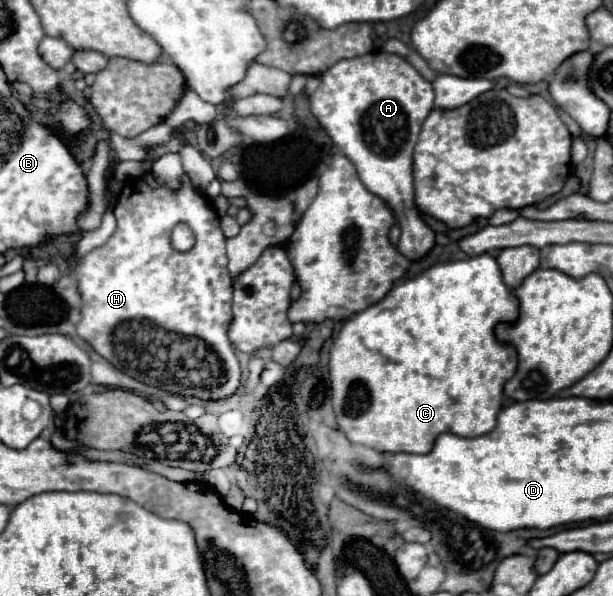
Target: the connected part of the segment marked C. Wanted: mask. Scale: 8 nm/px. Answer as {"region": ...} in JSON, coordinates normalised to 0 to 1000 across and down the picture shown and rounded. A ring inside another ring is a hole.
{"region":[[[780,426],[763,436],[747,440],[728,440],[728,443],[708,443],[698,453],[679,460],[675,466],[656,470],[639,480],[639,487],[613,510],[600,513],[591,523],[581,523],[555,554],[551,567],[542,577],[538,587],[538,648],[542,648],[542,681],[548,691],[548,705],[555,721],[564,728],[564,735],[577,745],[600,748],[613,758],[666,758],[666,762],[698,762],[708,748],[708,738],[721,725],[737,725],[747,732],[786,732],[796,728],[809,715],[809,698],[819,685],[819,661],[822,644],[838,631],[845,594],[835,577],[816,574],[806,560],[812,544],[835,544],[845,537],[845,500],[842,493],[822,477],[819,456],[809,443],[809,433],[799,426]]]}

